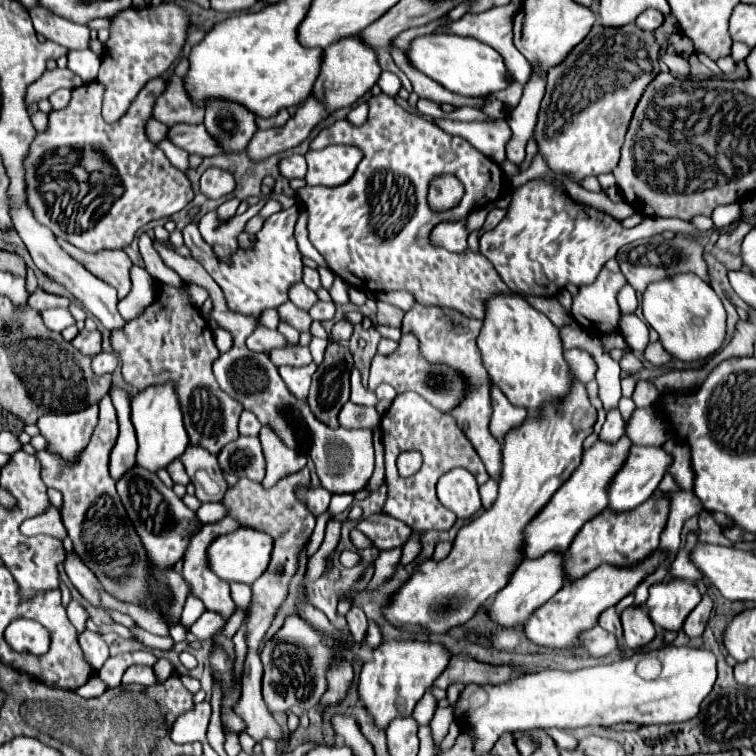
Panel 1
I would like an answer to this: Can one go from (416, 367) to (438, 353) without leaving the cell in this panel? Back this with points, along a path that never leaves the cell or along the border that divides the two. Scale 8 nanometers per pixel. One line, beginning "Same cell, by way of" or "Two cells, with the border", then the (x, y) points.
Two cells, with the border (403, 335), (412, 333), (418, 339), (419, 351), (424, 360), (427, 360), (430, 364), (439, 364), (451, 368), (462, 377), (465, 383)

